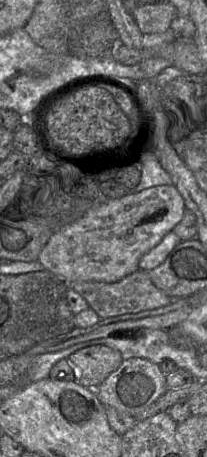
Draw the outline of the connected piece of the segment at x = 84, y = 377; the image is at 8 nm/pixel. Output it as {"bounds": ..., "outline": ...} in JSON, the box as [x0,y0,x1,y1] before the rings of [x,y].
{"bounds":[66,345,124,388],"outline":[[[105,345],[80,349],[66,360],[77,370],[77,382],[87,388],[98,388],[124,361],[121,353]]]}

